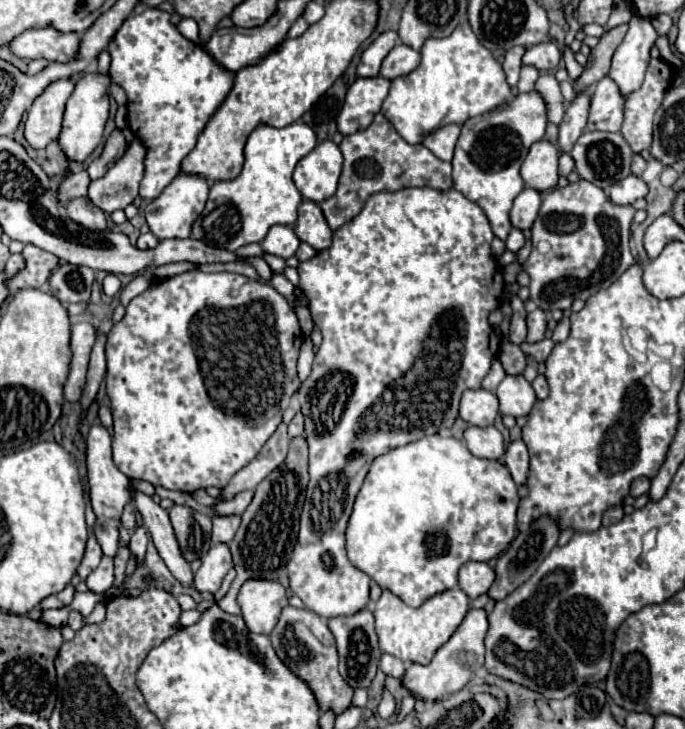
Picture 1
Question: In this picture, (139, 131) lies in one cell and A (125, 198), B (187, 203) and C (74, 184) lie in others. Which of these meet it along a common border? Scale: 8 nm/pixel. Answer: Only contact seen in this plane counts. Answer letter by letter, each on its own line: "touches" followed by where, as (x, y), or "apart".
A: touches (142, 164)
B: touches (163, 188)
C: apart

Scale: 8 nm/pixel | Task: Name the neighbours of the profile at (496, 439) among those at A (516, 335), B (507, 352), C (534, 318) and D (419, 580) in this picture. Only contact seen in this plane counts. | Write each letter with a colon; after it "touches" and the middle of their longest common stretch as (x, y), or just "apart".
A: apart
B: apart
C: apart
D: touches (477, 456)

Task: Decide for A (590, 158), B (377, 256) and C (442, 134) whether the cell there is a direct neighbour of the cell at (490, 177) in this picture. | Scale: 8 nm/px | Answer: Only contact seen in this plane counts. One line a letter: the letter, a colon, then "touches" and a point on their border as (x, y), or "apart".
A: apart
B: touches (478, 206)
C: touches (456, 143)

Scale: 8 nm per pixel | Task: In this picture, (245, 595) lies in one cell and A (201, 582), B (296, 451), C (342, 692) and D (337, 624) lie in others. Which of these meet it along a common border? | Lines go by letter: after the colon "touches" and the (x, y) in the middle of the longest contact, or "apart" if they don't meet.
A: apart
B: touches (245, 582)
C: touches (277, 620)
D: apart

